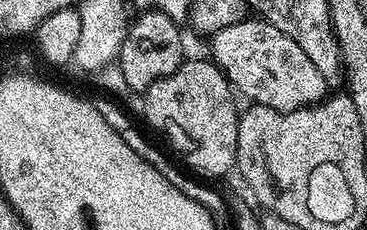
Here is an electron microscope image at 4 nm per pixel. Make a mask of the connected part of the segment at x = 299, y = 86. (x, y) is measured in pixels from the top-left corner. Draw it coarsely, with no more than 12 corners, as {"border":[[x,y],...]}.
{"border":[[273,22],[212,35],[238,95],[272,110],[326,97],[319,68]]}

